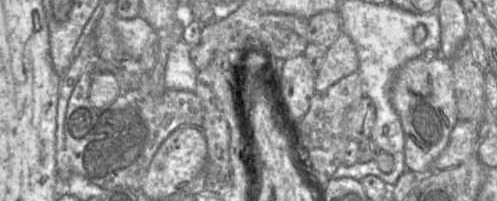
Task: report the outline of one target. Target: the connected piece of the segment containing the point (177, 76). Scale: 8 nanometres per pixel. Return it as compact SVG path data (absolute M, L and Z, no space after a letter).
M181 39L169 51L164 74L167 89L195 91L198 70L190 58L190 48Z

